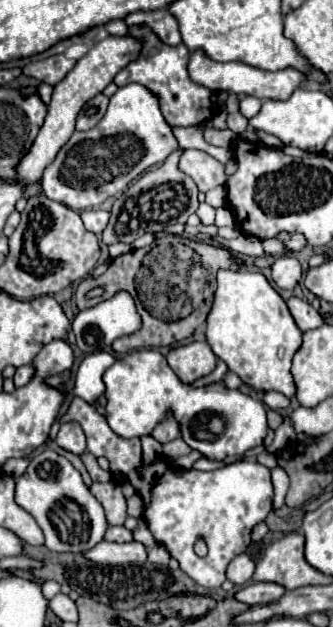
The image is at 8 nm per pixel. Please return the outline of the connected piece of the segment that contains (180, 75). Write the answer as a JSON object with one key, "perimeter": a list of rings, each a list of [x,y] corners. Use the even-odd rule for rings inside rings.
{"perimeter":[[[131,25],[129,35],[135,39],[141,39],[141,55],[117,73],[115,77],[117,87],[129,85],[129,83],[139,83],[147,87],[159,99],[159,107],[161,107],[165,121],[175,127],[199,125],[201,121],[207,121],[217,113],[217,107],[211,103],[211,91],[191,81],[191,77],[187,75],[189,49],[183,43],[177,47],[165,45],[147,25]]]}

